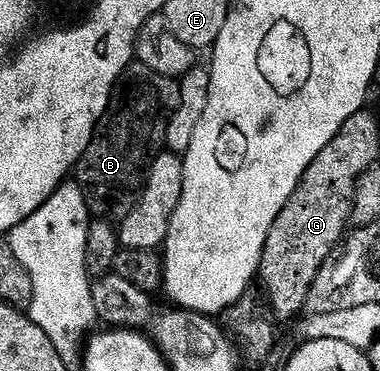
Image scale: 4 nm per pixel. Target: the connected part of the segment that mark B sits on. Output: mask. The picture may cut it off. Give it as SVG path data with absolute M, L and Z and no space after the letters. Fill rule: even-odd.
M138 63L131 64L124 71L115 92L111 94L107 110L103 112L103 120L95 128L89 147L83 152L83 158L73 170L74 180L83 186L83 193L96 218L110 219L118 223L129 215L129 211L133 211L133 207L139 202L143 186L147 183L147 171L153 160L150 149L151 140L155 137L155 128L158 127L159 121L160 125L170 121L177 106L179 106L179 81L176 78L157 75L157 71Z

